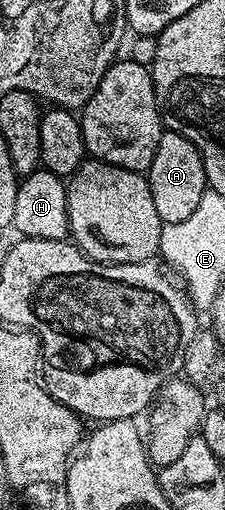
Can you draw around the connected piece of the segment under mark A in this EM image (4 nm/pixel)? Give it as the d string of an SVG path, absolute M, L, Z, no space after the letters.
M165 130L161 134L154 161L148 166L146 178L150 193L154 193L154 206L158 209L158 217L163 223L186 221L186 217L194 213L198 201L202 201L202 193L208 187L200 150L177 131Z

